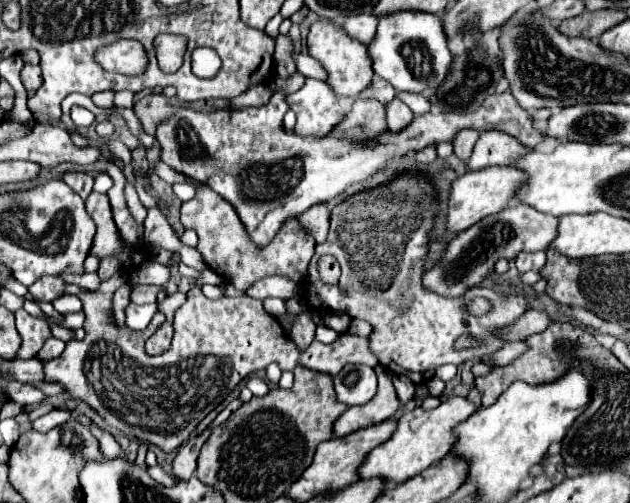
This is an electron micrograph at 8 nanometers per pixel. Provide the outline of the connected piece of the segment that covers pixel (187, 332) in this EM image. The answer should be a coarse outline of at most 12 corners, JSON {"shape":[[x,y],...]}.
{"shape":[[120,269],[46,377],[110,427],[172,453],[248,375],[376,367],[368,337],[304,351],[262,301],[206,299],[166,353],[108,323]]}

